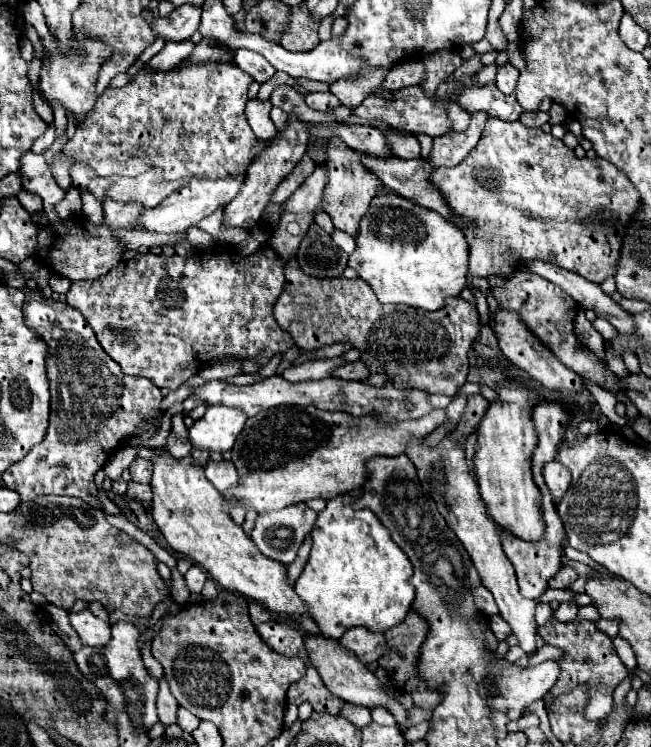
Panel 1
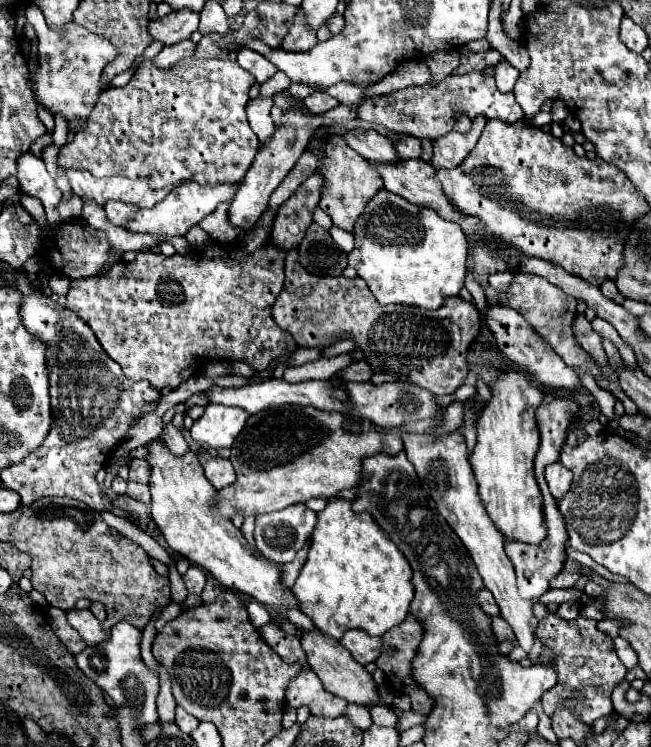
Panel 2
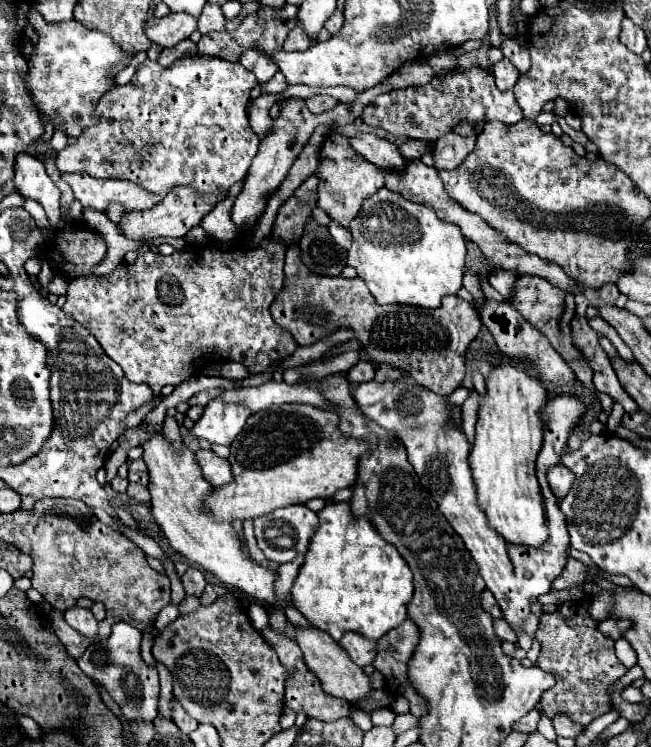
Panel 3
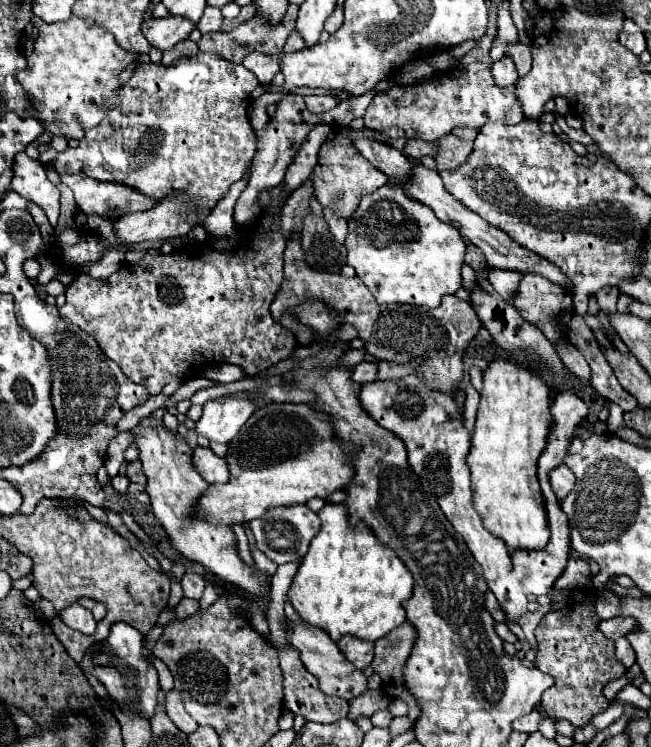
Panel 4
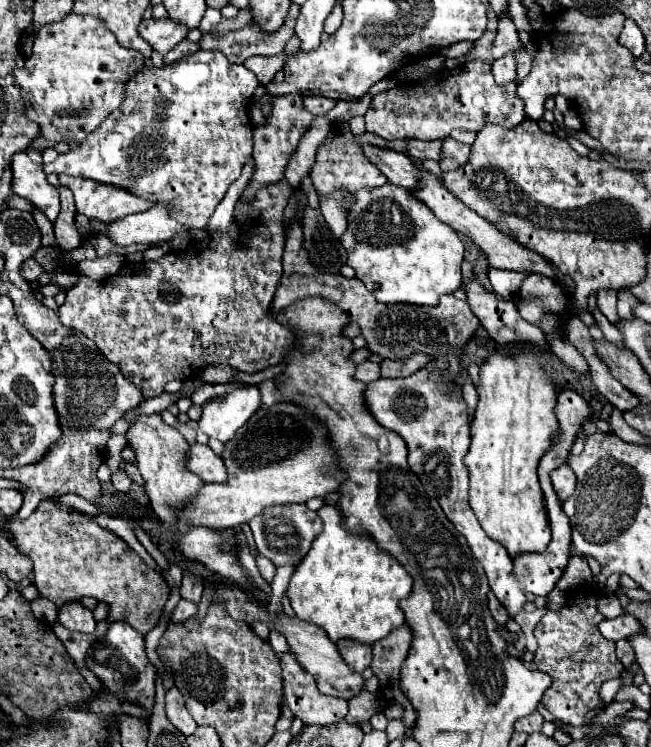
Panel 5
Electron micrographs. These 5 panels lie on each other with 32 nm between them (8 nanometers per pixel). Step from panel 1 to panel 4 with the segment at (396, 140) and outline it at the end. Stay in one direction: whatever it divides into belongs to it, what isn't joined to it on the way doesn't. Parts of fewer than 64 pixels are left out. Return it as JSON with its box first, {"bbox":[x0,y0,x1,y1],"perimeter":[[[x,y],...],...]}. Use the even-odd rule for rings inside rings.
{"bbox":[404,140,436,160],"perimeter":[[[408,140],[404,144],[404,156],[410,160],[420,160],[422,156],[434,156],[436,154],[436,142],[422,142],[422,140]]]}

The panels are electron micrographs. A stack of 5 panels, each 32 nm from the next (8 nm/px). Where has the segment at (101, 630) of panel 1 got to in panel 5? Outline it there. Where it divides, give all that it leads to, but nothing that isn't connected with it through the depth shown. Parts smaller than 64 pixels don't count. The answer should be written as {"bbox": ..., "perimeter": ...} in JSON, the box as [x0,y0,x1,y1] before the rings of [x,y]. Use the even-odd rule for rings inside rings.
{"bbox":[58,602,96,634],"perimeter":[[[70,602],[68,606],[60,608],[58,620],[66,628],[78,630],[78,632],[84,632],[84,634],[92,634],[94,626],[96,626],[96,622],[92,618],[92,612],[88,608],[84,608],[80,602]]]}

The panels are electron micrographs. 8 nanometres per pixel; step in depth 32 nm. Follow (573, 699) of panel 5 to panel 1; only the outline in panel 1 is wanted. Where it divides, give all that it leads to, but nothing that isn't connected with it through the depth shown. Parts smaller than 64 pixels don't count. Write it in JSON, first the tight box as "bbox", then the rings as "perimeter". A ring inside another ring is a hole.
{"bbox":[538,618,628,720],"perimeter":[[[552,618],[544,628],[538,628],[538,634],[546,640],[546,644],[558,646],[566,652],[566,656],[560,658],[558,682],[544,696],[546,706],[548,706],[548,700],[552,700],[554,696],[558,696],[562,692],[572,690],[576,684],[590,684],[590,700],[588,700],[588,706],[584,708],[584,716],[588,716],[588,720],[600,720],[600,718],[608,716],[612,710],[614,688],[628,676],[628,670],[622,664],[620,656],[616,654],[612,640],[608,636],[604,636],[604,632],[600,632],[594,622],[576,622],[574,620],[568,624],[562,624],[556,618]]]}

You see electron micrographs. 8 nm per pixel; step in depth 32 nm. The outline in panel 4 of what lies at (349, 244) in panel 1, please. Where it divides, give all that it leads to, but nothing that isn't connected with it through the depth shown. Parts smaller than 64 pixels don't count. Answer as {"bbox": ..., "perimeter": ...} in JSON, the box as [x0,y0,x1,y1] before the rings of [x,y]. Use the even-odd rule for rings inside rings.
{"bbox":[324,210,348,244],"perimeter":[[[324,210],[324,216],[326,216],[326,222],[328,222],[328,226],[330,226],[330,232],[332,232],[332,236],[340,242],[340,244],[344,244],[344,240],[348,238],[348,226],[346,226],[346,222],[342,220],[342,218],[338,218],[338,216],[334,216],[334,212],[332,210]]]}

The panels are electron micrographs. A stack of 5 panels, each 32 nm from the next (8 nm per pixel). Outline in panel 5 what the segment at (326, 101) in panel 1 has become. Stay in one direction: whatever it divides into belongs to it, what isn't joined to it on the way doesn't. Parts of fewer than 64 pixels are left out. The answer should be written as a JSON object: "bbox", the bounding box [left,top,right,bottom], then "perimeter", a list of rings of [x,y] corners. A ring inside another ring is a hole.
{"bbox":[304,96,336,116],"perimeter":[[[304,96],[304,106],[306,106],[308,112],[322,116],[336,106],[336,100],[324,98],[324,96]]]}

